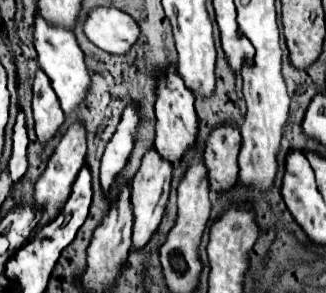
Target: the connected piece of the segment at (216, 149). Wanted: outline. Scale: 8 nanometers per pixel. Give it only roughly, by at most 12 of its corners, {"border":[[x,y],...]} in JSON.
{"border":[[224,124],[210,134],[204,164],[210,190],[230,192],[238,180],[240,132]]}

